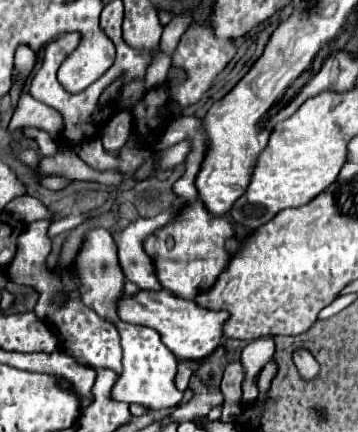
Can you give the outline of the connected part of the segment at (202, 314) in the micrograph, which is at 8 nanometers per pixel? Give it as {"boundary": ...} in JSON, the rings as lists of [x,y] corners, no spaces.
{"boundary":[[[139,289],[133,297],[123,295],[117,301],[117,315],[125,323],[145,325],[145,327],[155,329],[161,335],[163,343],[179,359],[203,359],[203,357],[211,355],[223,343],[221,327],[223,327],[223,321],[229,317],[225,311],[209,311],[209,309],[199,307],[197,303],[193,303],[189,299],[181,299],[165,289],[161,289],[161,291]]]}

